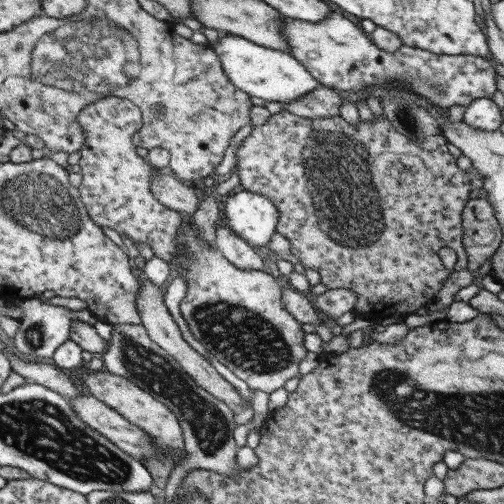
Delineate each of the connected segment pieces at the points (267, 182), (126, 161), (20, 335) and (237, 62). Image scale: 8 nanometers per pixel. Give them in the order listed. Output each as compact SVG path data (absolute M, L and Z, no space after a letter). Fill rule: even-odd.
M281 108L277 114L269 115L269 118L265 123L261 125L251 126L251 131L248 136L245 136L241 140L241 145L235 150L235 172L239 177L239 184L243 186L243 190L252 193L261 193L261 195L267 197L275 209L277 209L277 225L276 232L282 234L289 242L290 250L293 256L299 259L299 263L304 268L312 268L315 272L319 273L319 282L323 283L327 289L345 288L355 293L355 304L353 304L353 312L359 315L361 318L371 319L373 321L379 321L386 316L406 316L411 314L418 308L427 306L427 303L433 301L435 293L441 289L443 281L449 277L449 270L443 267L437 252L439 248L443 246L450 247L456 254L456 261L453 265L453 270L458 271L467 268L466 252L463 248L463 230L461 229L461 211L468 200L467 194L471 191L471 185L469 178L465 172L459 169L456 165L456 158L451 156L447 152L446 139L443 135L435 134L435 136L427 136L419 142L419 146L415 142L409 142L405 136L401 133L395 132L395 128L389 124L389 120L384 116L374 116L372 121L360 121L355 128L345 122L340 115L331 116L331 118L303 118L287 111L287 109ZM369 150L375 150L377 156L385 156L387 152L389 154L395 154L401 160L407 162L407 156L409 156L409 162L405 166L409 166L409 176L407 174L401 174L401 168L367 168L367 162L365 158L369 156ZM425 162L431 162L433 164L433 176L427 176L427 166Z
M115 96L101 98L79 111L76 121L83 129L83 146L77 150L81 182L76 190L87 216L98 227L115 230L132 243L148 244L154 256L174 263L179 250L174 244L181 216L178 211L161 205L149 191L151 178L162 171L151 167L145 158L135 153L131 135L139 129L140 120L137 106Z
M37 296L16 300L15 303L19 308L23 308L21 309L23 315L17 319L19 327L17 327L17 331L13 334L13 346L15 346L15 350L19 354L29 356L27 360L31 360L31 358L40 360L42 357L49 358L54 353L54 350L69 338L69 326L71 326L71 322L79 320L79 322L85 322L85 324L92 326L97 319L87 308L69 310L69 308L41 302L37 299Z
M224 34L215 44L207 46L219 57L221 69L231 84L250 97L262 98L266 102L289 104L291 100L299 100L301 96L309 94L319 87L317 80L313 79L305 67L289 53L265 48L245 40L241 36L231 34Z

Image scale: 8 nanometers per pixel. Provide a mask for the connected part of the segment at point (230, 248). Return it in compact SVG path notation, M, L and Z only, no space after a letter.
M216 225L214 232L215 248L235 268L269 269L266 260L258 253L257 249L234 235L229 229Z

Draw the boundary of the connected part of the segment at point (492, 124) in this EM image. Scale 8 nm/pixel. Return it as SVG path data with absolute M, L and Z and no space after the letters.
M489 98L472 100L471 104L465 107L462 120L469 128L475 128L475 130L479 128L479 130L487 130L487 132L498 130L499 124L502 122L499 108Z

